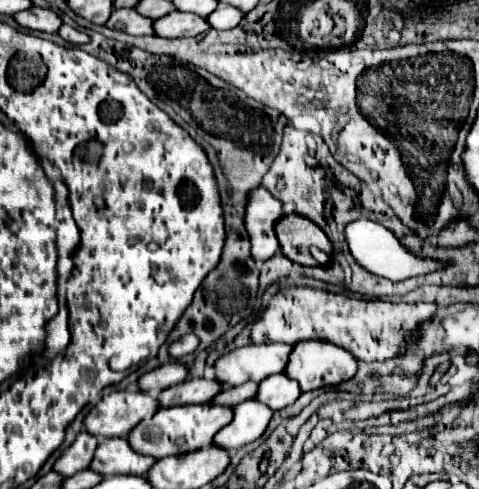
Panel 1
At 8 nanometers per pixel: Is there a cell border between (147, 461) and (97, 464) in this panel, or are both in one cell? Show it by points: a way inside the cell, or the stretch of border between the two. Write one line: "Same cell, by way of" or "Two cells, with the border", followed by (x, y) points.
Same cell, by way of (141, 466), (134, 462), (108, 467)

